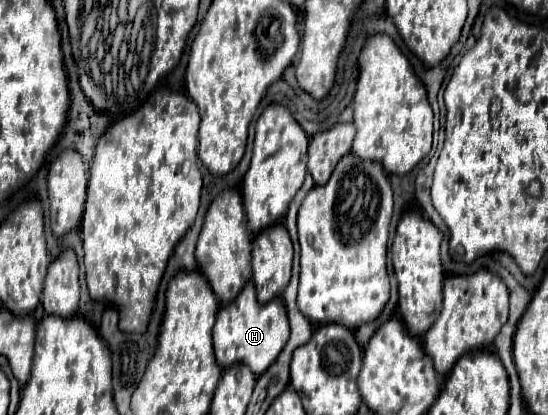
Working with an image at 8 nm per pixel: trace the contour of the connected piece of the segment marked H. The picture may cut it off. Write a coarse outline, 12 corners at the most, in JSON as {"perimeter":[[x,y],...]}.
{"perimeter":[[248,283],[220,307],[214,357],[260,377],[288,341],[282,299],[256,301]]}

